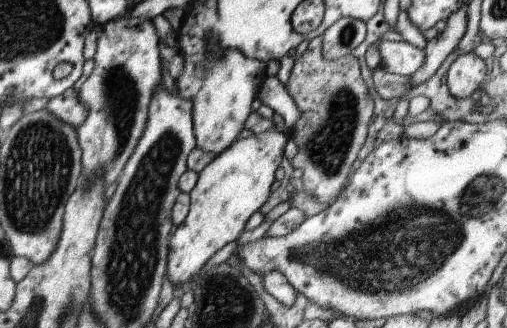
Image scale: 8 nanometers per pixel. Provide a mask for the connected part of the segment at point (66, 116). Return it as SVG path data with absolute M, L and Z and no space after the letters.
M93 58L84 60L81 66L81 75L79 75L77 81L66 92L49 99L47 105L45 105L45 109L49 113L53 113L59 121L63 121L63 123L67 123L73 128L79 127L87 117L87 107L77 99L77 91L91 73L92 68Z

